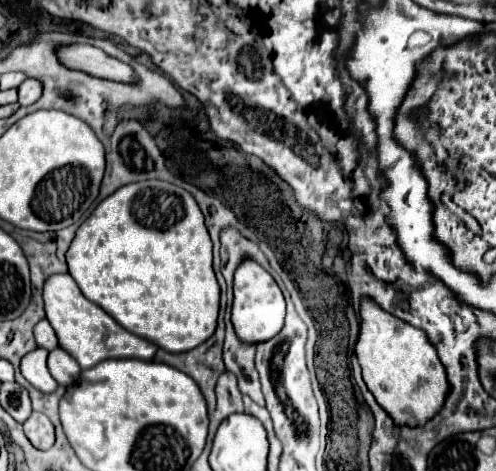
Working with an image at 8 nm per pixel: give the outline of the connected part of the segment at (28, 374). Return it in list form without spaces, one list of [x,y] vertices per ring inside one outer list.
[[[37,348],[33,352],[29,352],[23,360],[21,360],[21,372],[23,376],[41,392],[45,394],[51,394],[57,390],[57,382],[55,378],[49,374],[47,370],[47,350],[43,348]]]

